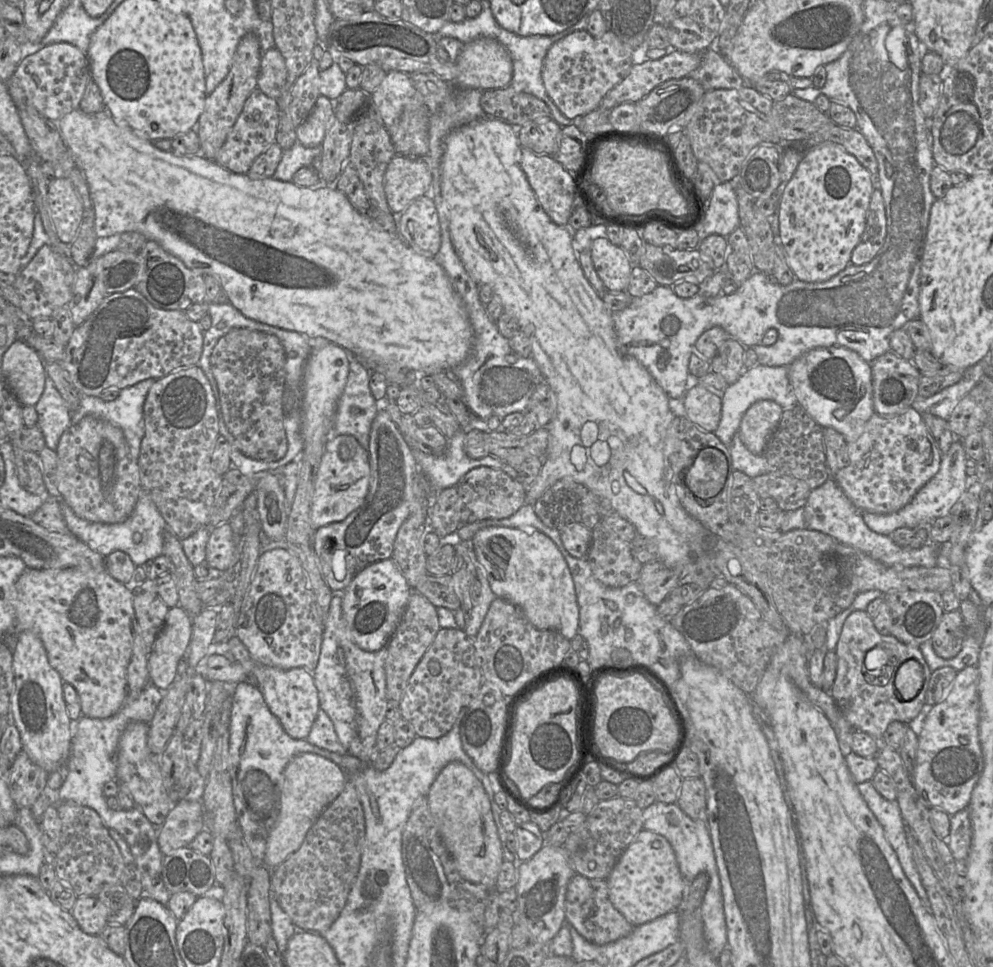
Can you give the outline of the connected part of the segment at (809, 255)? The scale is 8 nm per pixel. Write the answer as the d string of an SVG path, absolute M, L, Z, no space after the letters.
M824 142L803 153L778 204L778 241L795 279L810 283L825 282L850 264L851 254L865 230L873 191L870 172L840 145Z

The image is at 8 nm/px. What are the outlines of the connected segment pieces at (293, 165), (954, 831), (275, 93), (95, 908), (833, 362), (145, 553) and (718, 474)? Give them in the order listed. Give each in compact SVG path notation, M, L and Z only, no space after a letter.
M297 141L290 149L283 150L281 161L272 176L280 181L292 181L294 174L302 167L311 167L322 153L322 147L305 147Z
M967 809L950 816L950 832L946 843L958 863L966 863L972 840L972 824Z
M275 47L263 53L257 88L275 100L282 96L282 88L287 79L284 57Z
M96 896L77 897L71 914L80 928L88 934L99 935L108 924L107 910Z
M840 346L820 347L812 349L788 367L788 378L800 405L808 415L823 429L833 428L841 433L846 442L856 441L864 431L866 423L875 414L873 405L873 386L871 366L860 355L848 348Z
M143 487L139 492L132 513L121 523L106 524L82 519L62 499L58 500L69 531L102 556L106 557L113 551L120 550L127 553L136 566L141 566L146 561L163 555L163 535L167 529L167 523L158 511L150 494Z
M715 448L700 451L694 463L683 470L684 485L690 497L701 504L715 498L723 489L728 475L727 459Z

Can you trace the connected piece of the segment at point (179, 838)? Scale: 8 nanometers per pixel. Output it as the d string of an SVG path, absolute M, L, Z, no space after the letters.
M200 800L174 803L165 823L158 828L158 845L164 856L188 847L204 829L204 808Z

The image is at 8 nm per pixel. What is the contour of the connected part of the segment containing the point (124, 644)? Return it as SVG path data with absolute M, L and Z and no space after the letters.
M80 566L43 570L26 568L15 583L15 611L16 633L28 630L35 633L41 639L50 665L59 673L65 683L71 684L76 689L79 695L83 716L97 719L111 717L126 704L136 699L144 687L148 683L151 683L149 680L148 657L146 657L146 650L142 636L140 635L140 627L135 618L132 591L124 584L114 579L106 569L94 570L94 568L81 568Z

